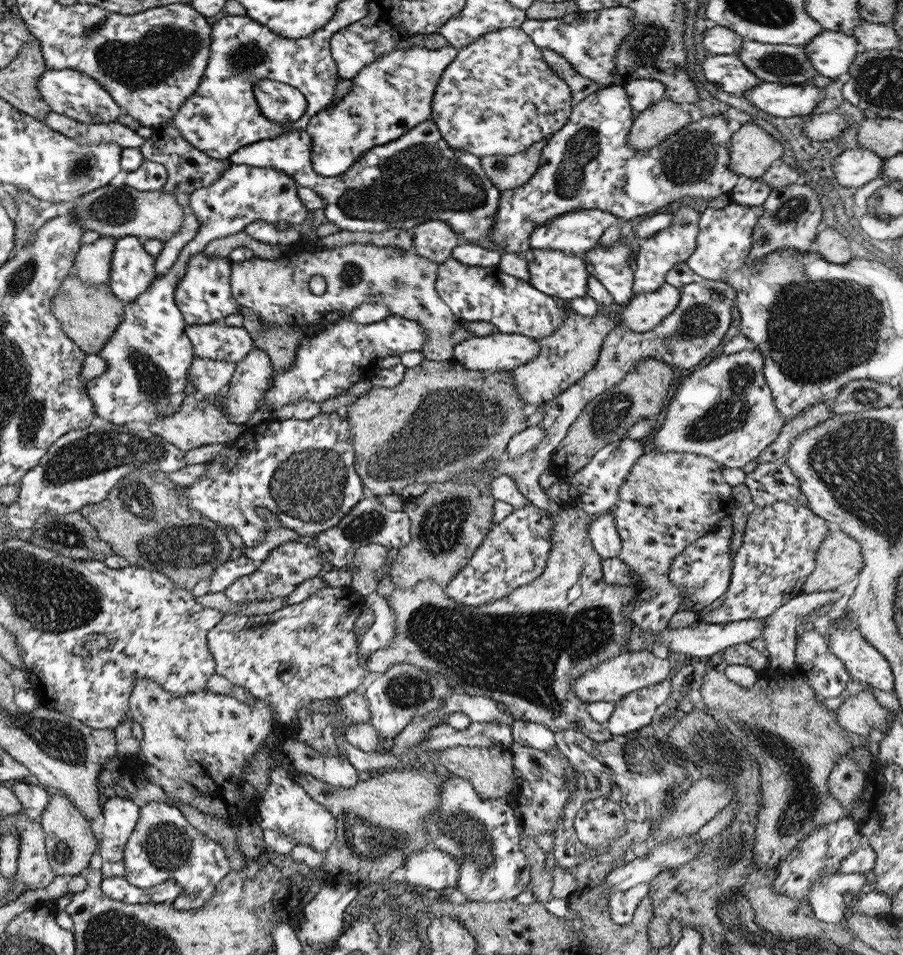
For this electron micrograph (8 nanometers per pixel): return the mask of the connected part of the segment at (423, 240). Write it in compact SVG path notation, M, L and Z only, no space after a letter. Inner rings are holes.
M428 220L412 228L412 252L432 262L443 263L458 246L458 234L442 220Z

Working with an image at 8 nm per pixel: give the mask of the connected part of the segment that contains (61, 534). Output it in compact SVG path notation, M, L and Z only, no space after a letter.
M80 511L66 513L66 515L50 512L39 513L38 519L34 521L31 529L30 542L34 546L48 548L48 550L52 550L60 556L68 556L68 558L74 558L74 560L103 561L114 554L112 546L100 540L96 528L90 524L90 521Z

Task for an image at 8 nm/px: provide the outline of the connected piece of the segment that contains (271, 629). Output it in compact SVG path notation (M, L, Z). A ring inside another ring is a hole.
M328 586L324 589L318 590L318 592L312 594L304 602L300 604L292 604L292 606L284 606L280 610L270 614L262 614L258 616L238 616L238 614L223 614L222 620L208 632L206 639L208 639L208 649L214 657L216 668L216 674L226 677L232 683L238 686L244 687L252 696L256 696L263 701L266 701L272 711L274 711L274 717L278 723L282 723L286 726L293 726L298 721L298 712L300 708L304 707L306 703L311 703L314 700L332 700L338 699L342 696L346 696L348 692L357 691L358 686L363 686L364 669L360 667L360 660L358 659L359 649L359 636L355 632L355 622L362 612L366 608L365 596L362 596L357 590L350 587L330 588Z

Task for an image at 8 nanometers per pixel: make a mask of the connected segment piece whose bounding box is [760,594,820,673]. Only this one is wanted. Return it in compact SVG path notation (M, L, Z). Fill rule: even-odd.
M802 594L780 606L774 613L764 619L766 625L760 638L766 640L768 670L775 673L789 672L794 669L798 620L806 618L810 610L818 604L820 594Z

